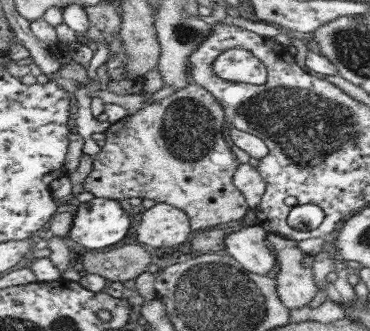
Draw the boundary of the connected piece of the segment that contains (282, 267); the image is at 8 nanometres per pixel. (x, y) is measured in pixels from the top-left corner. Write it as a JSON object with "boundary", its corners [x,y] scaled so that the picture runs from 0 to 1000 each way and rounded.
{"boundary":[[[722,707],[719,725],[724,725],[741,752],[743,782],[749,785],[749,816],[741,819],[738,843],[746,852],[746,888],[751,888],[751,906],[762,915],[768,931],[789,937],[805,934],[816,924],[827,924],[832,912],[849,897],[857,882],[854,861],[843,846],[843,828],[838,825],[838,779],[800,749],[800,731],[795,722],[768,719],[759,710]]]}

